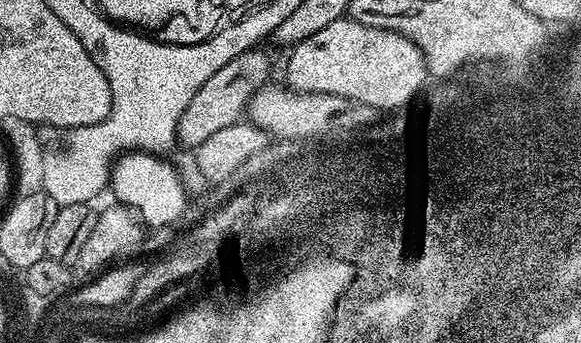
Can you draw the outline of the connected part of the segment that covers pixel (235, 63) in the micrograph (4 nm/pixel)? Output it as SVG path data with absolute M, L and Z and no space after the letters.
M264 48L247 50L241 54L236 54L230 64L225 64L223 68L218 68L206 84L190 100L186 106L186 112L178 120L176 129L177 143L182 147L189 146L195 148L202 144L202 140L214 136L221 128L230 128L230 124L241 121L245 117L250 100L269 81L268 73L272 70L272 62L268 59L268 54Z

